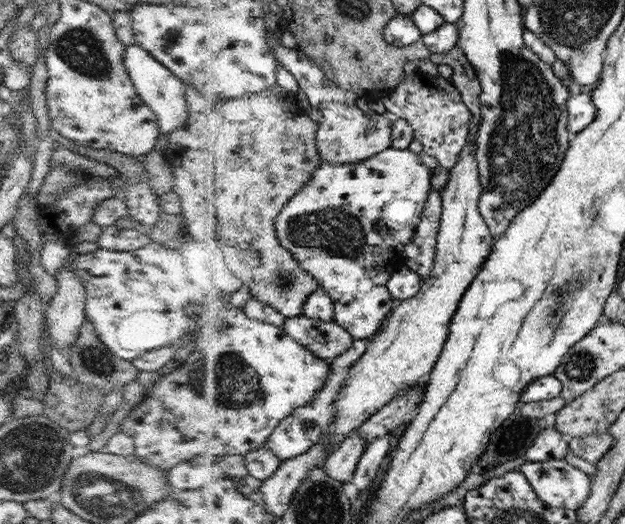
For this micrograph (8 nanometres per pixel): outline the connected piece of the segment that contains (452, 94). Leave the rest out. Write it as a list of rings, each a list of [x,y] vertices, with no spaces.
[[[418,71],[414,77],[405,77],[383,102],[388,111],[406,119],[415,127],[416,139],[424,146],[423,150],[435,157],[441,166],[451,170],[457,164],[467,143],[473,115],[461,100],[461,94],[451,79],[446,79],[441,74],[431,76]]]

